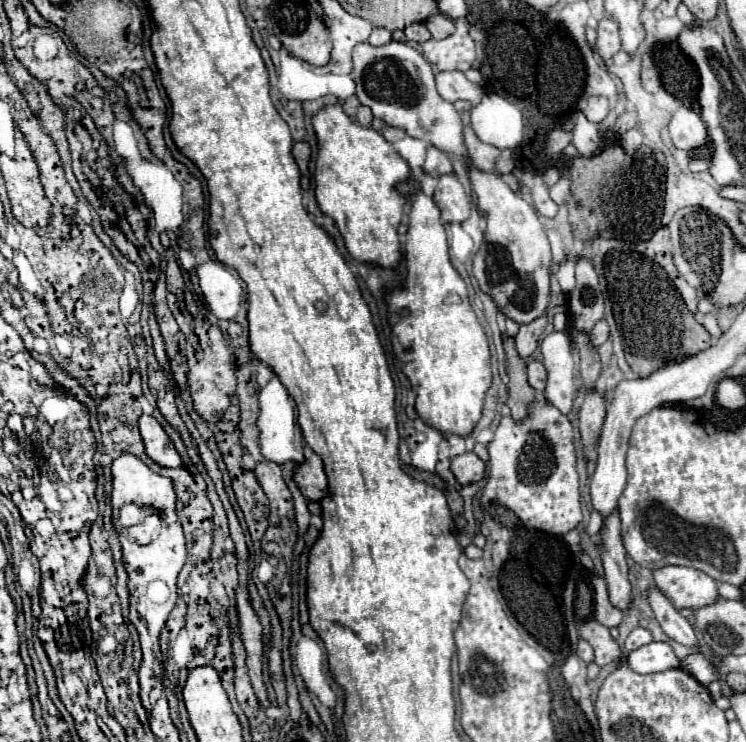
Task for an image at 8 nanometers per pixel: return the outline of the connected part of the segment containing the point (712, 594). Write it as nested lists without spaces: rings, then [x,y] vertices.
[[[662,567],[654,571],[656,587],[676,609],[700,609],[718,599],[716,581],[702,571],[688,567]]]

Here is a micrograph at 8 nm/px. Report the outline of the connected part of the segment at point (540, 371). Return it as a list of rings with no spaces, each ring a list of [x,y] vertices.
[[[530,361],[528,363],[528,383],[540,393],[544,391],[544,387],[546,387],[546,369],[540,361]]]

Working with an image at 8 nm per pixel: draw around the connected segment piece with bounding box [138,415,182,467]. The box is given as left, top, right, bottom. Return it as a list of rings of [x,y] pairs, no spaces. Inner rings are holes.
[[[142,415],[138,425],[140,425],[140,435],[144,439],[146,453],[148,457],[152,457],[152,461],[156,461],[162,467],[182,465],[182,457],[178,455],[168,433],[162,429],[162,425],[152,415]]]

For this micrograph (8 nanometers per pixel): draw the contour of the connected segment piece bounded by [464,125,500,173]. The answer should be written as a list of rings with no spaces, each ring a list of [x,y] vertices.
[[[470,125],[464,127],[464,139],[466,139],[468,151],[470,151],[472,163],[474,163],[478,169],[482,169],[482,171],[490,171],[490,173],[492,173],[492,171],[494,171],[494,163],[496,163],[496,159],[498,159],[498,155],[500,155],[500,149],[482,143],[482,141],[476,137],[476,133],[474,133],[474,129],[472,129]]]

